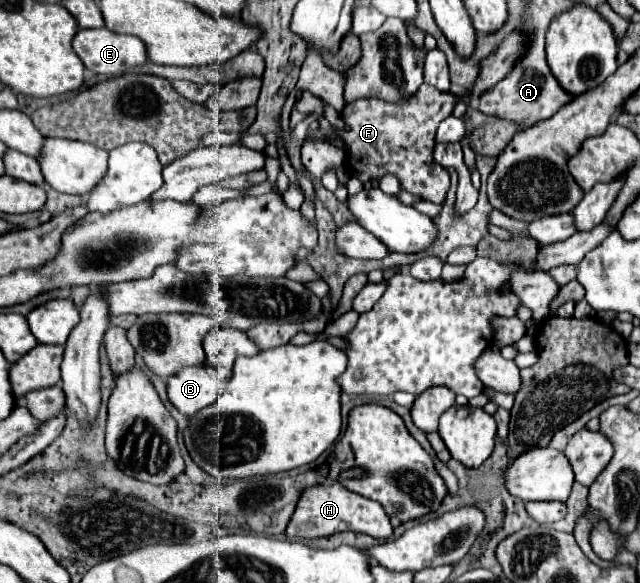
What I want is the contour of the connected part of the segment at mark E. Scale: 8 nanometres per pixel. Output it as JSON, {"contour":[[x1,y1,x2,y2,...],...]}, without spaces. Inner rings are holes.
{"contour":[[94,28,94,30,78,30,78,34,72,40,72,48,78,54,78,58,84,62,86,70,98,74,98,76,120,76,128,72,130,68,148,62,146,46,142,46,142,40,134,36,124,36,110,32,108,28]]}

